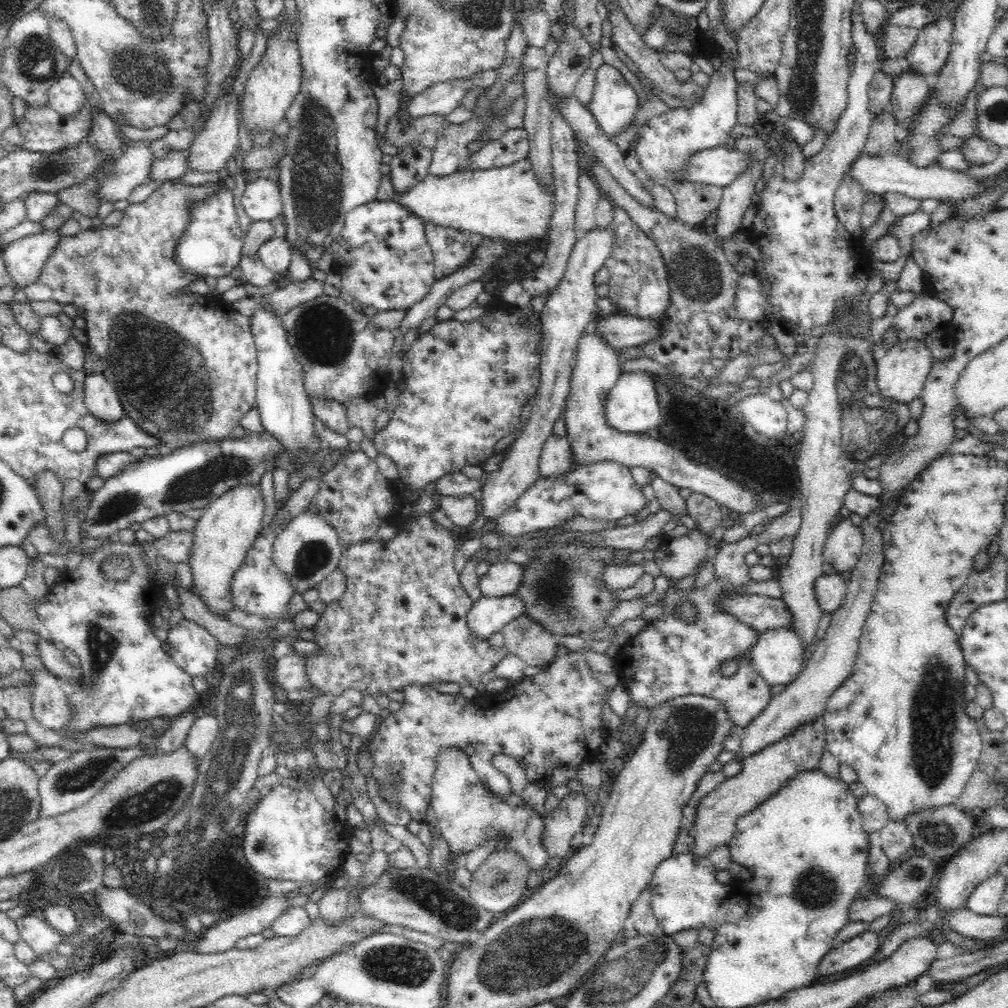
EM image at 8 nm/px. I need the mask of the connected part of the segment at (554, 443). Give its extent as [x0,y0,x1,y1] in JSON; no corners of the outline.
[539,432,573,478]

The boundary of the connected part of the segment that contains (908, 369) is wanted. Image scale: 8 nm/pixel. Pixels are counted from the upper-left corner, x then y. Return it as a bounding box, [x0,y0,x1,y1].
[874,340,932,404]

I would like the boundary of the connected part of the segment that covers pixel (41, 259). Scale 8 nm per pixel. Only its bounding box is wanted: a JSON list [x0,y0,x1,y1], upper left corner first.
[1,229,62,287]

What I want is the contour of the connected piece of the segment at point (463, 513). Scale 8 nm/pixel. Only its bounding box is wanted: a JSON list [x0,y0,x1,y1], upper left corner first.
[439,494,478,531]

